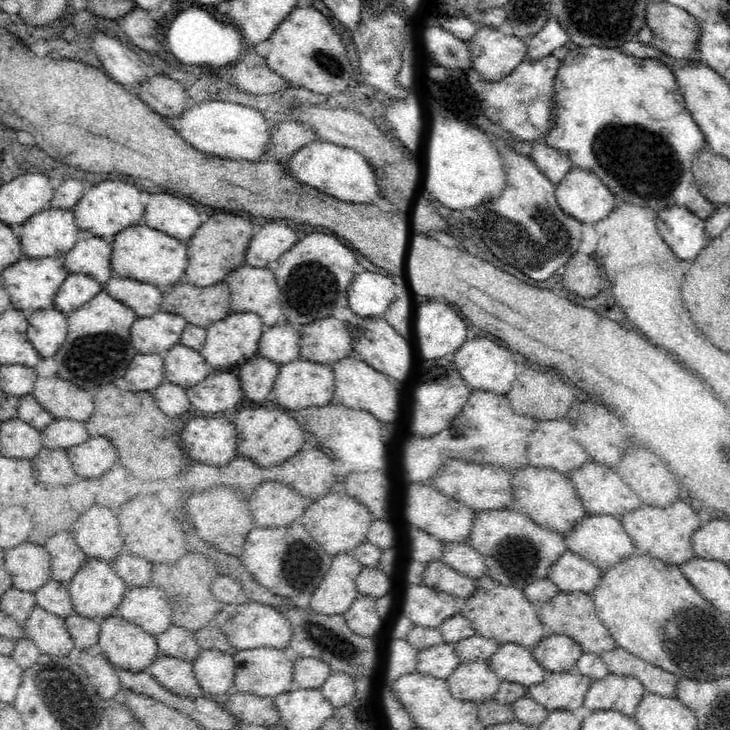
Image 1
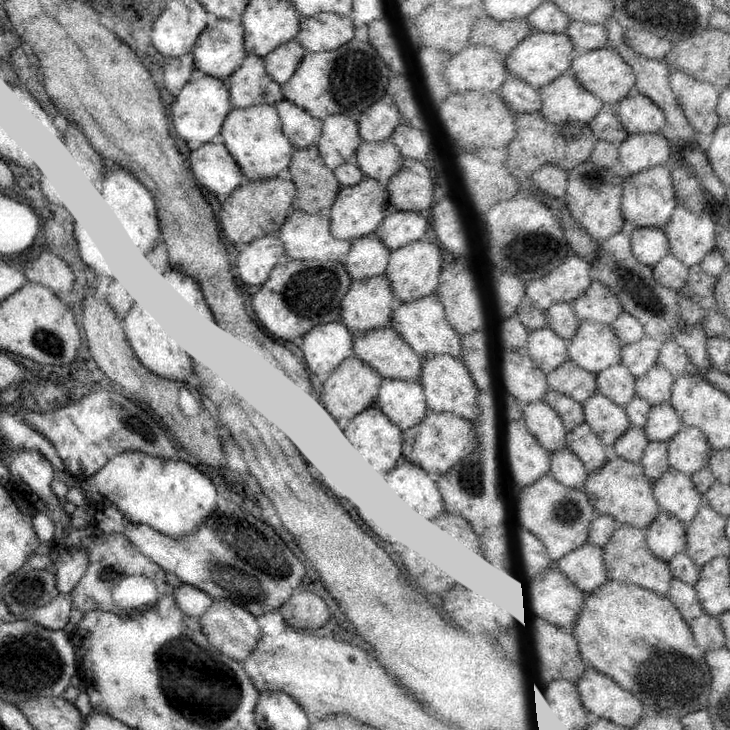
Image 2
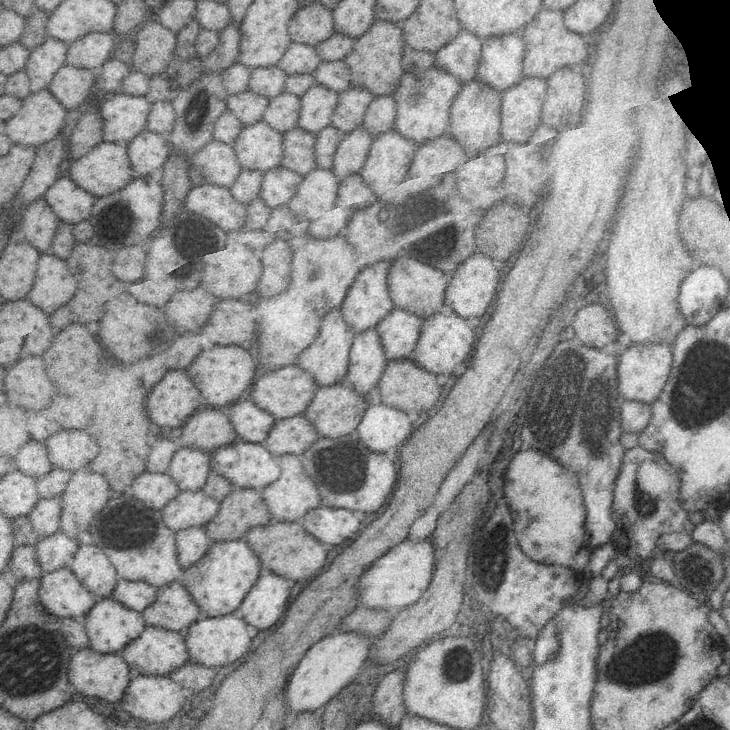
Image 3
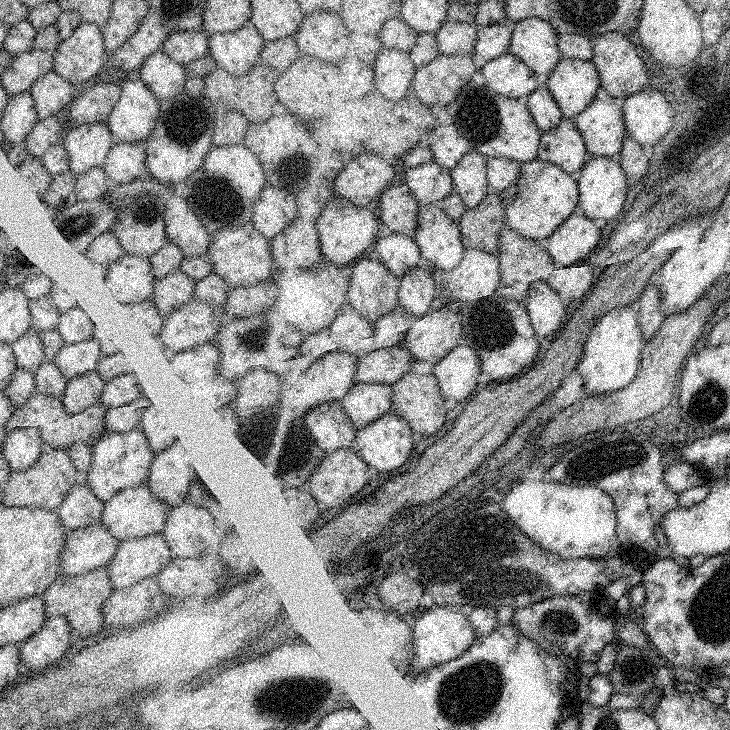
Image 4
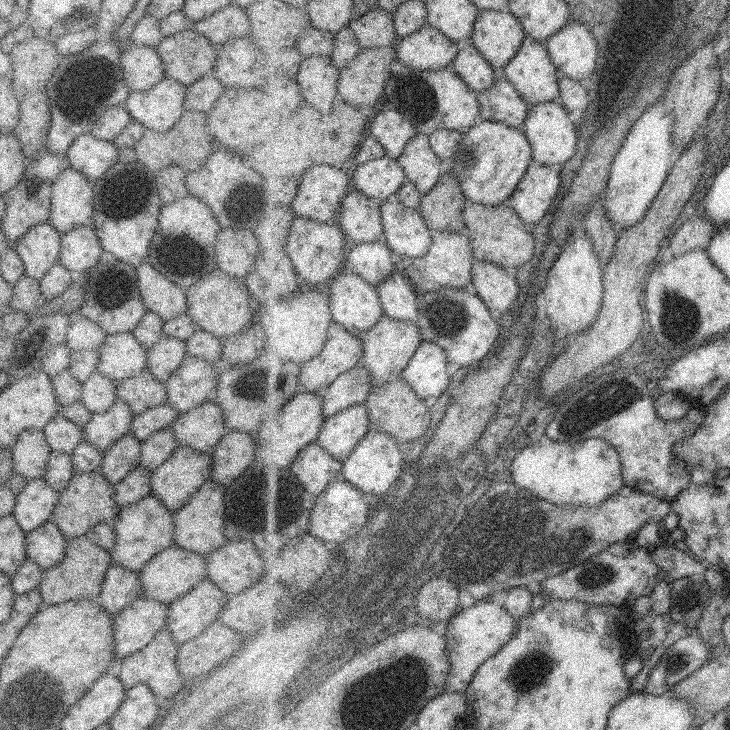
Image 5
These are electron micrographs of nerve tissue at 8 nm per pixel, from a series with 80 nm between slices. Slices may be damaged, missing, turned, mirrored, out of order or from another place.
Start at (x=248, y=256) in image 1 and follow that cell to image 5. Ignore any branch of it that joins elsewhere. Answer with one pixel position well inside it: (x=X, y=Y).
(x=499, y=291)

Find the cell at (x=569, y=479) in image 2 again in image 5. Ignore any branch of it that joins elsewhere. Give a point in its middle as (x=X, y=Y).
(x=136, y=485)

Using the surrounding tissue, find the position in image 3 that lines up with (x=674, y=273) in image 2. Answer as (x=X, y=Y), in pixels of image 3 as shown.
(x=159, y=114)

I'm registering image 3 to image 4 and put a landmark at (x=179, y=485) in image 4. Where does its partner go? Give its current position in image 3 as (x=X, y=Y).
(x=455, y=158)

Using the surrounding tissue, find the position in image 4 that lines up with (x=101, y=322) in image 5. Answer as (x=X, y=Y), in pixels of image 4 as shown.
(x=121, y=241)

